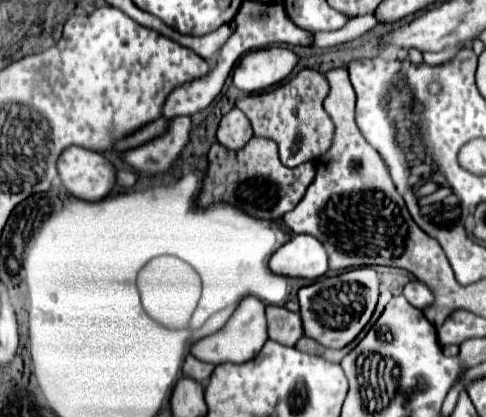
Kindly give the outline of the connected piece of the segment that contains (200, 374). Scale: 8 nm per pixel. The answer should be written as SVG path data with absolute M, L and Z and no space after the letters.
M187 355L185 365L183 365L183 373L185 373L187 377L199 381L199 383L207 383L209 377L211 377L211 373L213 373L213 369L215 369L215 365L205 363L205 361L199 361L199 359L193 357L193 355Z

